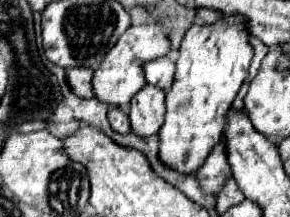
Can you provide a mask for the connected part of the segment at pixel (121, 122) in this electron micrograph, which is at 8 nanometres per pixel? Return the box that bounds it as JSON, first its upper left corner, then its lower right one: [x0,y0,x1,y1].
[109,106,131,132]

